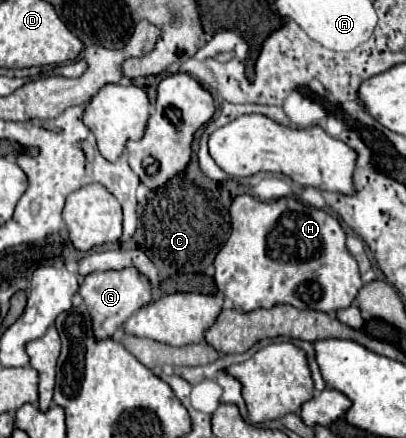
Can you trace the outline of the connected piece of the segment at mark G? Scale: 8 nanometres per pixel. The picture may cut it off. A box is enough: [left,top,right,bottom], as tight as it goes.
[79,267,153,341]

